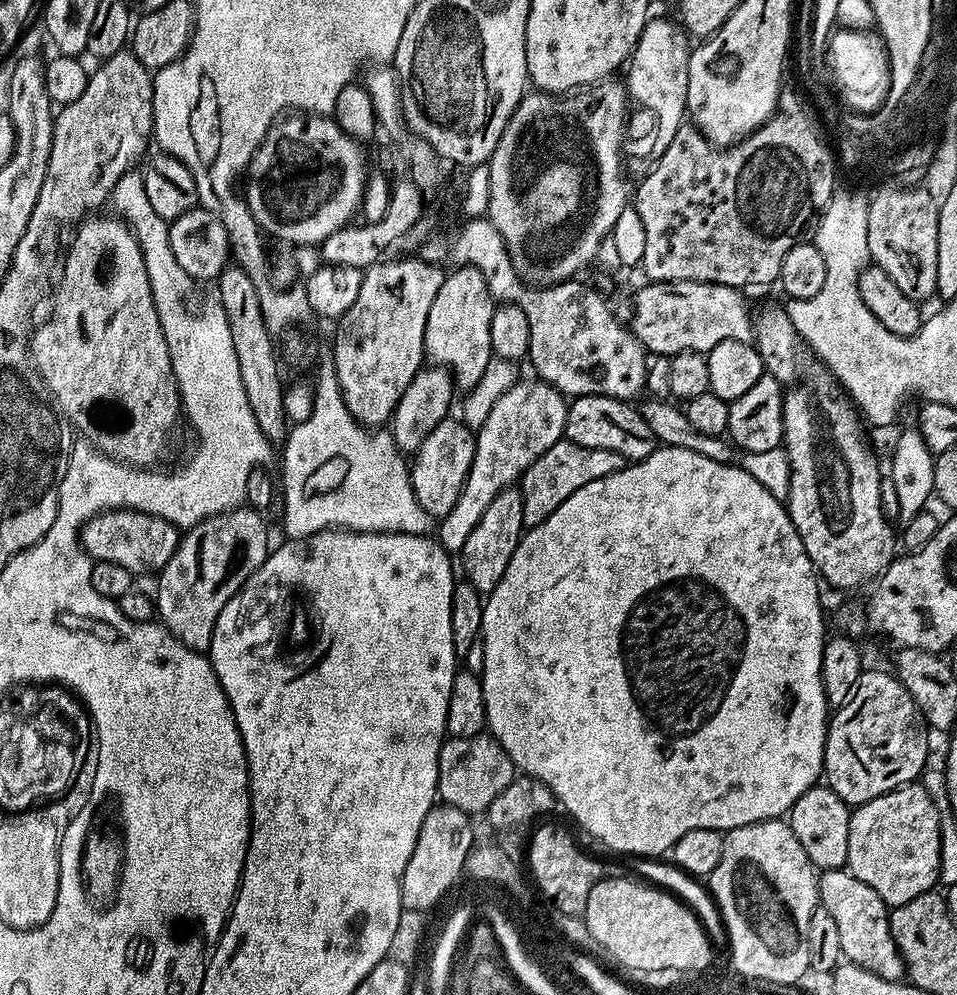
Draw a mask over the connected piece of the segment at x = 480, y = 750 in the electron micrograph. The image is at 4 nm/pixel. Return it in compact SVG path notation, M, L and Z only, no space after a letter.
M490 734L454 736L445 739L438 758L439 799L445 804L469 814L487 813L490 802L510 786L514 778L514 765L506 750Z

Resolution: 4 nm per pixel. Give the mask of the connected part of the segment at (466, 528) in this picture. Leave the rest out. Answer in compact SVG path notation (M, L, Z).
M532 380L516 381L508 391L498 398L490 410L488 418L475 433L474 460L471 462L466 482L463 483L462 494L458 496L458 502L454 504L449 514L441 517L436 530L437 541L450 554L459 553L459 550L465 545L470 531L474 530L478 519L482 518L482 514L486 512L487 507L501 490L513 485L519 479L520 474L528 469L554 442L563 439L565 419L568 417L568 404L565 397L544 381Z

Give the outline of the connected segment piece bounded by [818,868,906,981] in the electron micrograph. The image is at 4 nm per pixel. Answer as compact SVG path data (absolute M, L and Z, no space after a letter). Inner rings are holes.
M830 868L819 873L818 904L830 910L830 918L838 926L845 961L878 974L878 978L905 979L904 955L892 933L889 905L873 888L844 868Z

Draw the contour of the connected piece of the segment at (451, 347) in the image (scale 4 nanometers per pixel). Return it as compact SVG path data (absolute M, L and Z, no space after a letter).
M456 266L453 269L453 272L449 271L445 275L442 287L430 306L430 314L426 314L424 355L433 365L446 368L452 373L452 383L457 389L469 390L475 387L487 364L493 359L490 322L494 301L486 286L486 278L482 278L480 271L471 266Z

